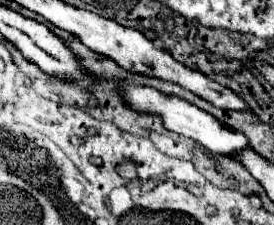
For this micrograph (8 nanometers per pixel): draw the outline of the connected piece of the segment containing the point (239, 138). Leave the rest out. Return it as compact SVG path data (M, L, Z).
M129 85L125 89L125 101L135 111L145 111L145 113L159 115L169 131L175 131L179 135L185 135L185 137L197 141L199 145L203 145L211 153L217 153L217 155L235 155L235 153L241 153L243 149L249 149L249 139L243 133L239 133L235 129L229 129L217 117L213 117L211 113L207 113L207 111L203 111L203 109L187 103L185 99L163 95L163 93L155 91L155 89L151 89L151 87L133 87L133 85Z

